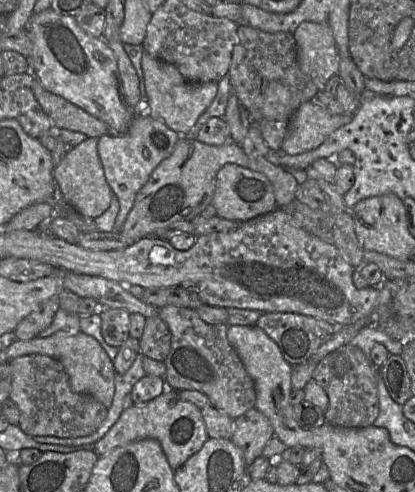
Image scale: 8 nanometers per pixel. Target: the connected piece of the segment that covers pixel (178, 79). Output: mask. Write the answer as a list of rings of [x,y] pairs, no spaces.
[[[146,52],[142,55],[141,67],[146,93],[143,112],[163,122],[180,135],[190,132],[199,116],[214,100],[218,92],[218,83],[216,81],[189,82],[174,65],[155,59]]]

